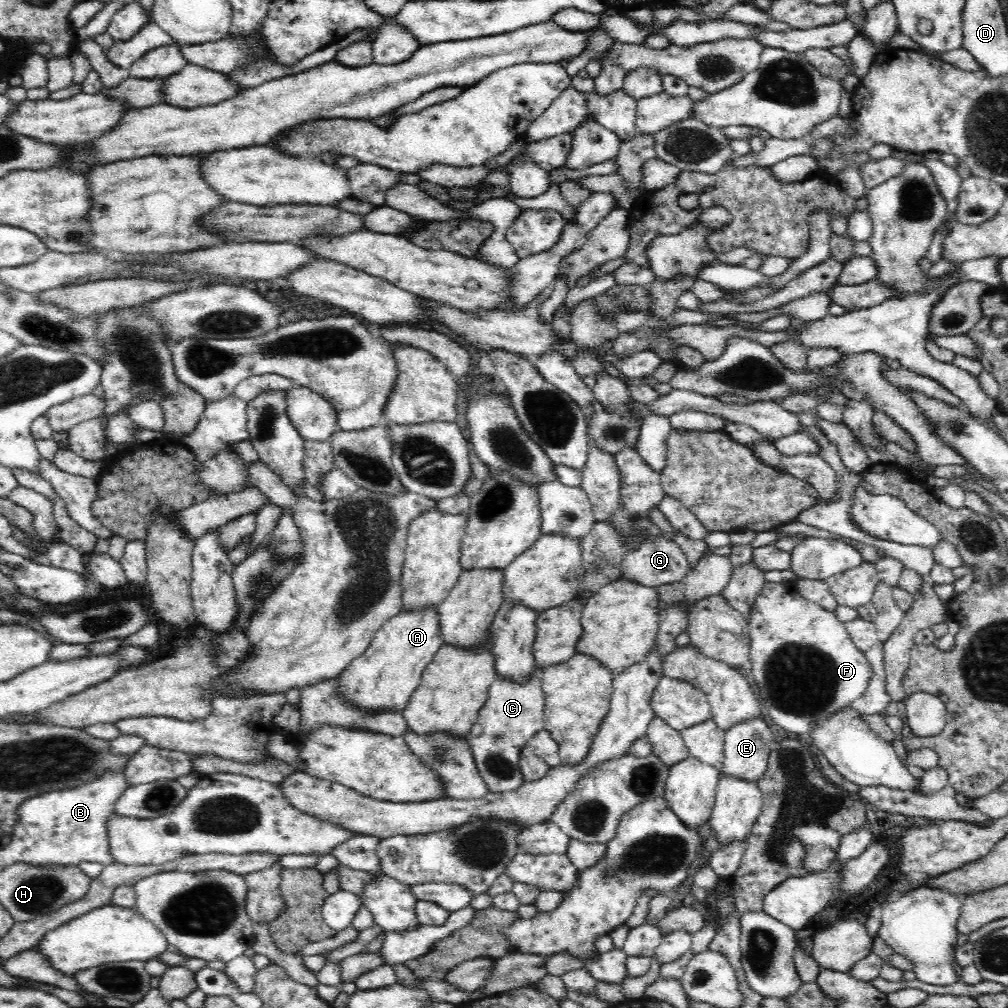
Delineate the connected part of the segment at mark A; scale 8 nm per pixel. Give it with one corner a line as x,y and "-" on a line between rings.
420,608
420,610
402,610
400,614
390,617
374,634
370,646
364,651
364,654
349,662
346,670
338,674
338,695
342,699
354,703
356,707
370,711
370,713
379,713
398,709
403,711
412,693
420,684
423,670
429,662
432,662
434,655
443,645
442,633
440,633
440,617
438,608

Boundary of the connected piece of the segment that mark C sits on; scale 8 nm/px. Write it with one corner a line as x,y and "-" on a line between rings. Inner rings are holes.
534,665
525,683
497,676
488,690
488,698
480,709
478,720
466,736
480,776
490,792
515,791
525,783
519,767
521,748
544,729
545,698
540,684
543,672
544,668

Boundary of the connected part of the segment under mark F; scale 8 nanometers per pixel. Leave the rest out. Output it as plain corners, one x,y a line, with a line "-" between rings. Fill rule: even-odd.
766,582
752,606
749,620
750,660
752,676
760,698
768,708
768,716
788,732
812,732
820,720
846,710
860,698
872,680
872,664
850,639
845,624
834,612
806,600
794,586
782,582

